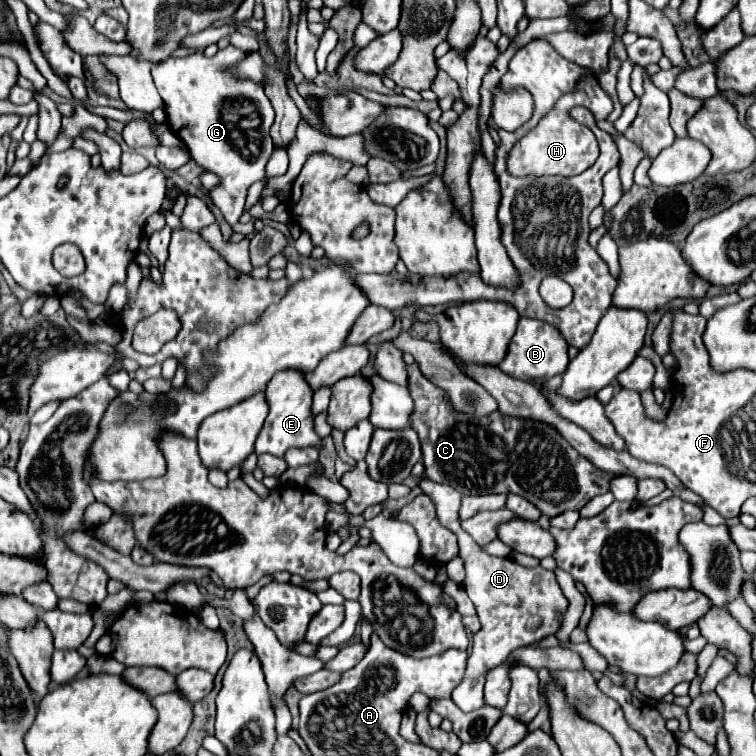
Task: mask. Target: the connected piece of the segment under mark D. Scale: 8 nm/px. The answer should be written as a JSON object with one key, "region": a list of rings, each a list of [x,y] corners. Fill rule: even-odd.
{"region":[[[423,478],[419,482],[419,488],[437,504],[439,522],[445,528],[449,528],[453,534],[457,534],[459,556],[465,560],[465,570],[467,570],[463,588],[473,600],[477,616],[481,620],[481,630],[473,636],[473,650],[467,658],[465,678],[451,694],[451,700],[457,704],[457,708],[461,708],[463,712],[473,712],[483,706],[485,674],[493,666],[503,664],[515,648],[535,644],[545,636],[553,636],[563,622],[569,600],[563,596],[561,586],[551,570],[545,570],[541,566],[525,568],[511,558],[497,558],[485,554],[473,542],[473,538],[461,528],[461,520],[457,514],[461,504],[461,494],[453,490],[453,486],[437,484],[431,482],[429,478]]]}

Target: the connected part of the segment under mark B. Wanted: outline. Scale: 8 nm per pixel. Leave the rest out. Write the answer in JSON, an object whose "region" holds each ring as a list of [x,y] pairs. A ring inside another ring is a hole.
{"region":[[[519,318],[517,332],[511,338],[507,356],[499,362],[499,368],[505,374],[525,382],[545,382],[557,374],[563,374],[567,370],[567,364],[567,342],[555,326],[549,326],[547,322],[541,322],[537,318]]]}

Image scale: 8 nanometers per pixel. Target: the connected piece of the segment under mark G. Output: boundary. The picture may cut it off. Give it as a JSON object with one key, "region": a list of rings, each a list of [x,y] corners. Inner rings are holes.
{"region":[[[227,46],[213,58],[203,54],[167,58],[151,70],[155,86],[163,98],[171,132],[185,142],[191,160],[199,168],[219,176],[219,184],[209,190],[209,196],[231,226],[239,222],[249,186],[259,180],[265,180],[267,184],[265,166],[273,152],[269,136],[273,106],[261,84],[253,80],[239,80],[231,74],[231,68],[235,68],[241,58],[245,58],[245,52]]]}

